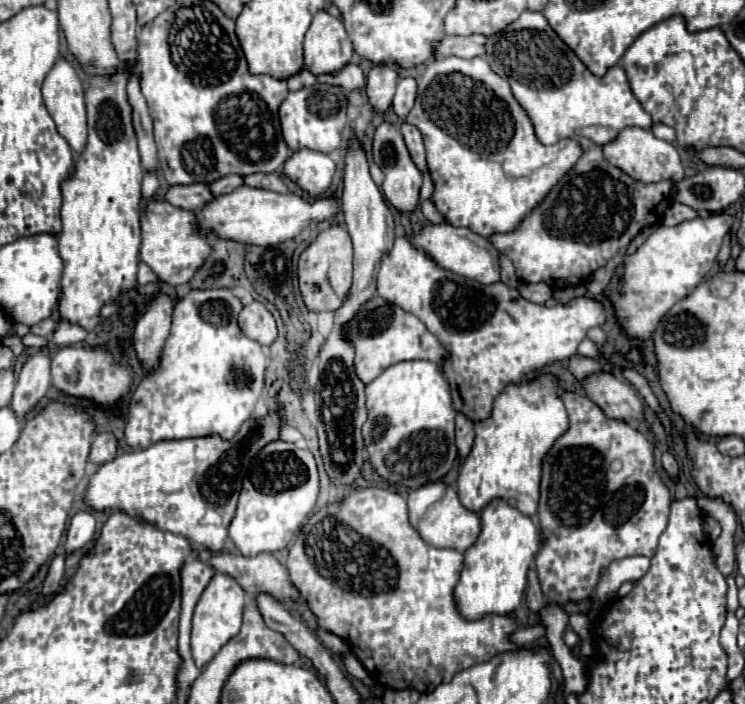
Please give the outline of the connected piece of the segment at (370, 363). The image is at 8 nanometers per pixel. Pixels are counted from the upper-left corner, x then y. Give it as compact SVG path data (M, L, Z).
M373 296L361 306L361 312L349 324L345 324L345 338L353 344L355 358L353 358L353 368L363 384L369 384L375 380L385 368L403 362L403 360L429 360L435 364L441 364L445 360L445 350L439 344L439 340L425 328L425 324L401 310L395 304L389 304L387 300Z

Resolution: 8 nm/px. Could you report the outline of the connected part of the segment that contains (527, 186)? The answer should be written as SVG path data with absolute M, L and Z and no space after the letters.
M437 58L425 66L417 86L419 90L415 106L405 122L419 128L425 140L427 166L435 184L431 202L447 224L465 226L485 238L495 232L515 230L531 208L535 208L547 196L547 192L561 180L561 176L569 172L569 168L573 168L583 154L573 138L559 140L555 146L543 146L533 132L529 116L513 98L509 82L497 76L485 58Z

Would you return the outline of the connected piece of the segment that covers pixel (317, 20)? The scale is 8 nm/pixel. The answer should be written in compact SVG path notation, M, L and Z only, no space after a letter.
M317 12L303 40L305 70L319 74L335 74L349 64L353 46L343 28L343 22L327 14Z

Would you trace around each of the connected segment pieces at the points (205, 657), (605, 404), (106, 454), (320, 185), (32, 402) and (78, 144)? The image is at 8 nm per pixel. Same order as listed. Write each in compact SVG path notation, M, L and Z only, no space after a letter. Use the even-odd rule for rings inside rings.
M215 574L207 588L203 590L195 612L193 612L193 630L191 630L191 654L197 664L197 668L203 668L211 662L211 658L221 650L223 644L227 644L233 636L237 636L241 628L241 616L245 606L245 592L227 574Z
M597 372L581 380L587 396L609 416L617 420L643 420L643 406L631 384L617 380L611 372Z
M103 432L103 434L97 434L93 438L93 444L91 444L91 452L89 452L89 462L91 464L103 464L103 462L109 462L117 456L117 440L113 434L109 432Z
M299 150L295 152L287 162L283 174L293 180L301 190L305 190L309 196L321 196L333 180L335 174L335 162L317 150Z
M41 350L37 354L29 356L19 372L11 408L13 408L13 412L17 412L17 416L21 416L21 424L27 420L27 414L31 414L35 410L35 406L41 402L41 398L49 390L49 384L51 384L49 364L51 364L51 360Z
M57 60L51 72L47 74L43 82L43 102L47 112L51 114L57 132L69 142L73 152L81 154L85 150L85 140L87 140L87 116L85 116L85 100L83 100L83 86L73 70L73 66L67 60Z

